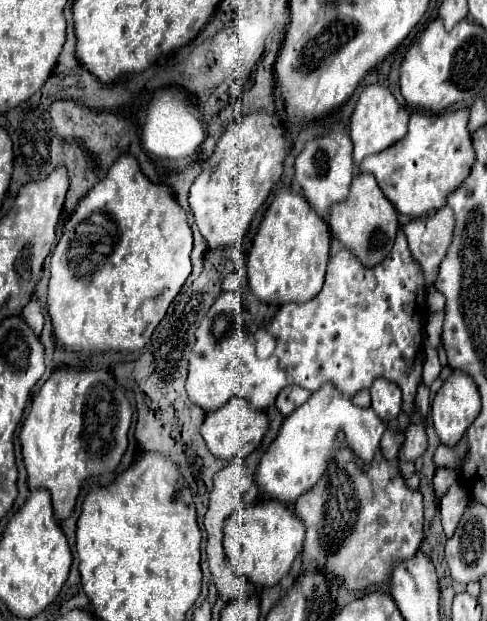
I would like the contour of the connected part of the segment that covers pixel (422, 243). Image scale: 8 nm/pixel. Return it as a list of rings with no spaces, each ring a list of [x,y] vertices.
[[[442,207],[424,219],[414,219],[402,225],[406,233],[412,259],[420,263],[424,273],[424,283],[430,287],[438,275],[440,261],[448,251],[448,243],[454,231],[454,215],[450,207]]]

